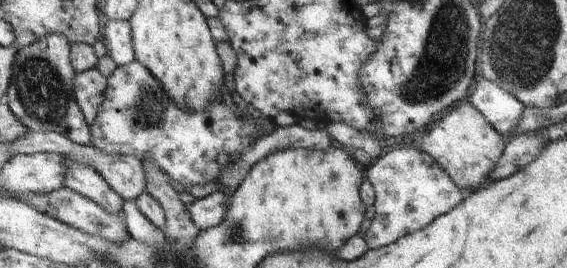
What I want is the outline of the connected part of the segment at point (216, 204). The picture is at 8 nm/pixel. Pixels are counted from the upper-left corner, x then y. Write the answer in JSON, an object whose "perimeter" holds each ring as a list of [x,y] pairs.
{"perimeter":[[[220,192],[197,198],[187,205],[192,220],[200,230],[218,226],[226,218],[229,206],[230,197]]]}

